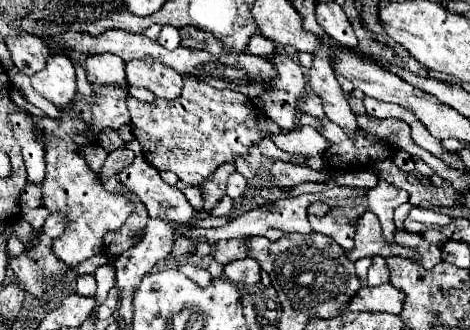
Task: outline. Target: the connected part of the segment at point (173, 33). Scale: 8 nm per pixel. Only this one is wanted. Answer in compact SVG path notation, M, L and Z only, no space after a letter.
M162 27L158 43L164 45L166 49L170 49L170 51L176 49L176 47L180 47L180 31L176 27Z

